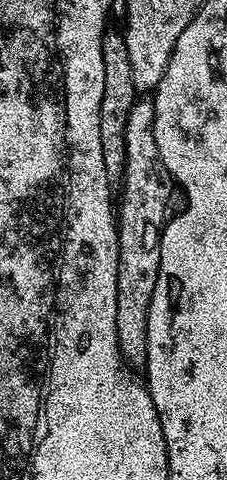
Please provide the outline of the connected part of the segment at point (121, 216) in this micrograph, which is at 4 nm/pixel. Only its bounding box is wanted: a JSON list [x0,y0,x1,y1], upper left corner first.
[116,98,172,370]

